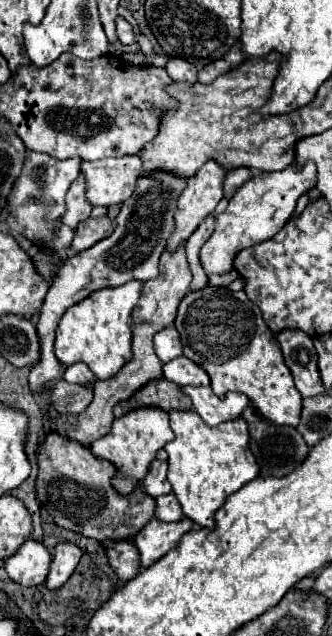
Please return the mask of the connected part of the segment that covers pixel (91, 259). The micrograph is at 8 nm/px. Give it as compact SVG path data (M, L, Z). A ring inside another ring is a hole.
M153 172L147 176L139 176L135 192L129 200L123 202L121 212L117 216L117 226L115 232L109 238L103 238L97 242L97 246L91 246L89 250L83 250L75 254L71 260L67 260L59 272L57 278L53 280L45 302L39 312L39 322L37 322L37 332L39 332L39 342L41 342L41 358L37 366L31 368L29 374L29 386L33 392L35 402L39 404L43 412L43 430L45 436L51 430L51 418L49 418L49 390L45 388L47 382L51 380L63 380L65 368L57 362L53 354L53 342L55 342L55 328L59 324L59 318L63 312L89 296L91 292L103 288L103 286L121 286L129 280L141 280L147 282L149 278L155 278L159 274L157 264L159 256L163 254L169 234L173 234L173 218L177 210L177 198L181 196L181 190L185 188L185 176L169 174L169 172Z

